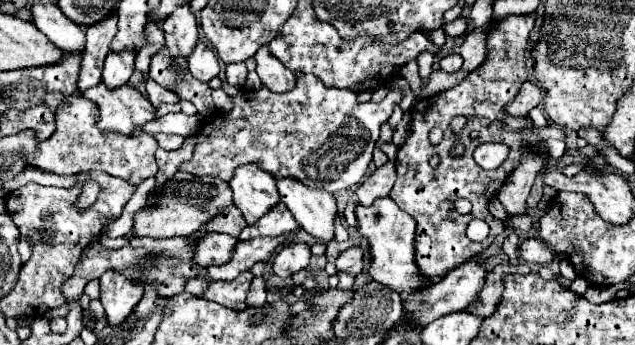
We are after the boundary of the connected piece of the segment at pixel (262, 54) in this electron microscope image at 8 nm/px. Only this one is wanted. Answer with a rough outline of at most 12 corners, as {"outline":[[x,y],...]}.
{"outline":[[267,47],[255,53],[257,73],[273,93],[295,87],[287,71]]}

